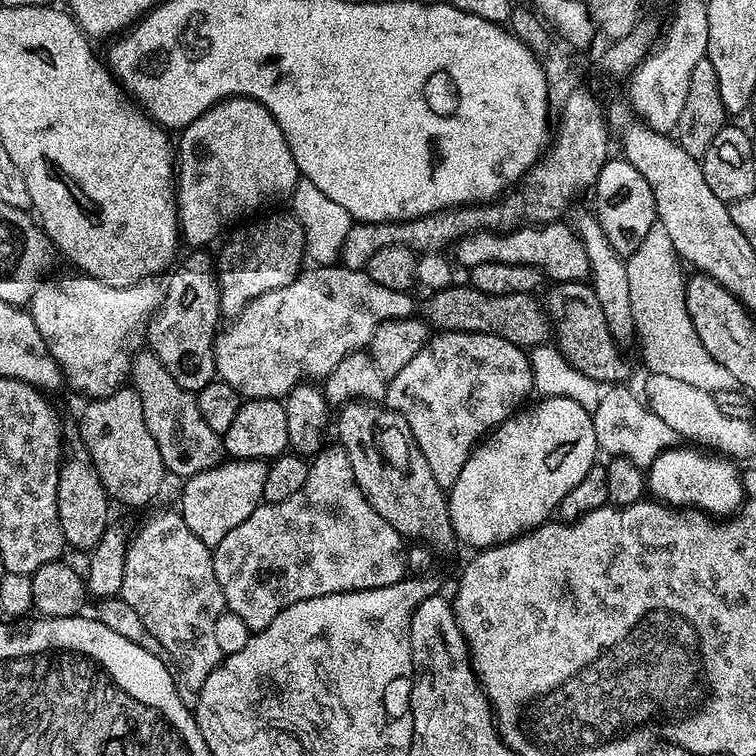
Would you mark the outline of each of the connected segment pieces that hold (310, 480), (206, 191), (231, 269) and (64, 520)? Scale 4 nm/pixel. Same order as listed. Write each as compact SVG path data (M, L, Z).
M324 446L319 453L311 457L306 474L306 486L302 486L298 494L290 494L290 498L286 498L281 504L260 503L254 510L254 514L250 514L250 518L242 522L242 526L234 526L234 530L230 530L230 534L226 534L222 542L218 542L212 554L212 561L214 574L218 578L218 586L222 586L227 611L233 612L249 628L247 630L249 633L255 634L262 632L266 626L270 626L270 622L274 622L274 618L278 618L278 614L282 614L282 610L286 610L286 606L294 602L325 596L328 592L365 592L375 588L388 590L399 585L396 583L403 578L404 570L406 571L406 545L404 544L406 544L405 537L401 536L398 530L394 530L394 526L390 526L390 522L386 522L386 518L382 518L382 514L378 514L374 506L370 506L370 502L362 494L354 478L354 470L350 470L350 458L346 450L339 446L333 446L333 448Z
M229 96L227 100L222 100L210 110L206 110L206 114L198 117L193 124L189 124L183 129L178 136L178 179L176 181L176 213L180 219L180 231L182 240L185 245L191 246L193 249L200 250L208 244L227 224L235 225L239 216L244 216L247 212L252 212L255 208L260 208L263 204L268 204L271 200L276 200L279 196L287 197L294 190L297 180L301 179L298 166L294 162L294 154L290 154L290 146L286 146L286 138L282 134L282 130L278 126L278 122L270 115L266 109L257 102L250 100L246 96Z
M291 214L268 216L239 228L225 242L220 257L217 255L214 260L216 282L220 286L220 310L228 318L235 318L254 298L294 282L306 260L304 231Z
M65 423L62 428L62 463L58 478L58 518L60 533L64 535L67 547L77 548L83 554L91 553L98 546L102 534L110 526L108 520L108 491L98 478L98 470L86 450L80 429L75 423Z

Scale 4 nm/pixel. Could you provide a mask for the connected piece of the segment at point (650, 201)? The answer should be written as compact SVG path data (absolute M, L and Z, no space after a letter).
M609 158L602 166L594 185L596 192L596 209L594 215L602 226L602 234L610 241L610 246L620 256L630 257L638 246L645 241L650 228L657 224L656 203L650 190L650 182L638 174L638 170L623 158Z

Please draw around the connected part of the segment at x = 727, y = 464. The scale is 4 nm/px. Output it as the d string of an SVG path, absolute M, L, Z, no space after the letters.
M673 446L666 449L660 456L654 458L651 465L646 469L646 488L657 501L663 502L674 508L698 508L701 512L707 512L713 518L727 518L739 509L744 503L746 495L741 480L741 469L736 469L731 459L723 455L718 456L700 456L699 447L684 446L680 448Z

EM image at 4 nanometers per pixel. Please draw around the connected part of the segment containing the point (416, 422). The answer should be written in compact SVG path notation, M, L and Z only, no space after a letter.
M437 331L420 347L418 354L398 370L396 377L387 381L386 404L406 418L406 426L410 426L412 437L418 442L426 462L430 462L438 486L451 490L454 482L458 482L458 474L462 474L462 466L466 466L472 456L472 449L513 416L533 392L532 361L525 349L490 334Z

